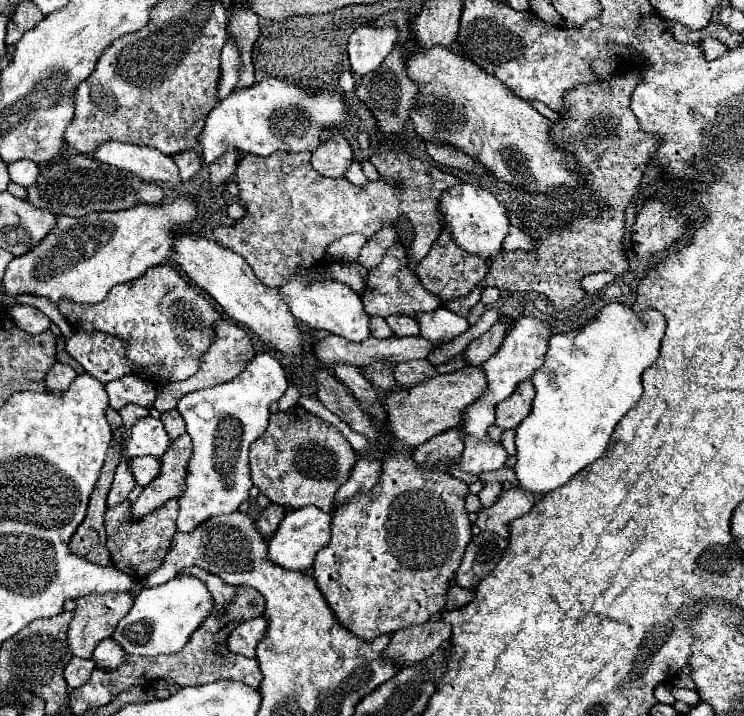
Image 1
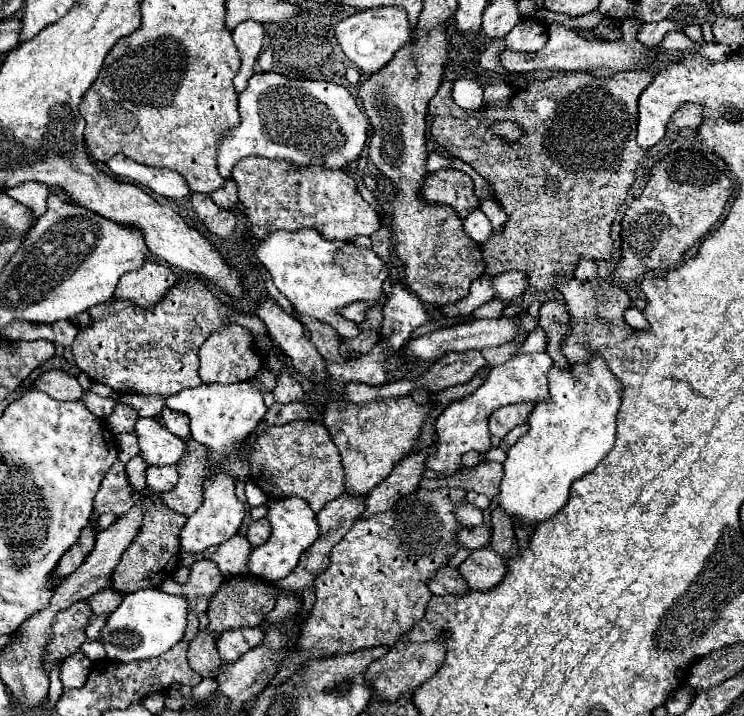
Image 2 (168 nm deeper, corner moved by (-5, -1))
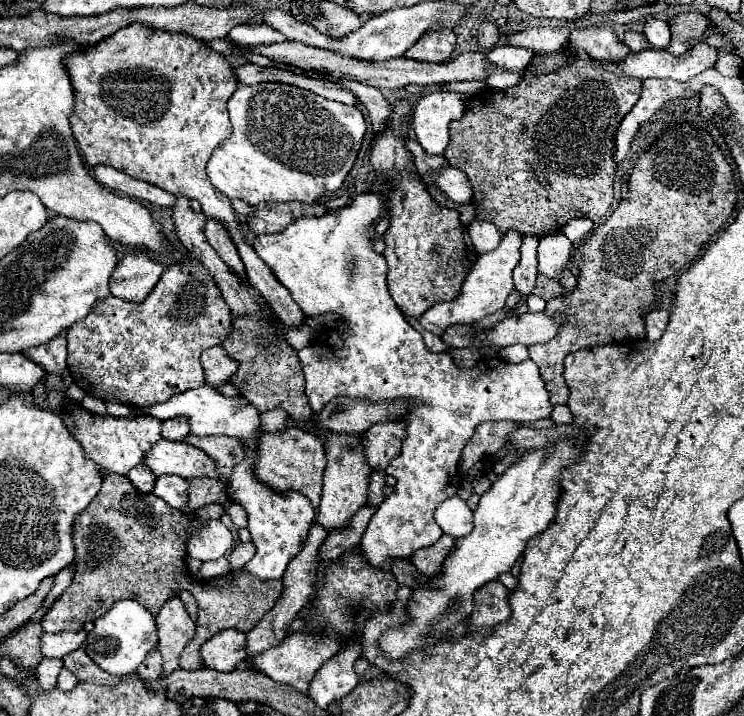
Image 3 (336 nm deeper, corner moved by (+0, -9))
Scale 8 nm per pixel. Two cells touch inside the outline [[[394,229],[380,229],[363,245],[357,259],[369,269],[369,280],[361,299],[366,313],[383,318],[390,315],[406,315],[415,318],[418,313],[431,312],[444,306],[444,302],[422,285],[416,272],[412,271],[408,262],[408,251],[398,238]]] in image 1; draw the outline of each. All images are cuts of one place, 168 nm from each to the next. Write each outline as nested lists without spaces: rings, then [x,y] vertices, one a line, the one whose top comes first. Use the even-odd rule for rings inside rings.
[[[380,229],[378,233],[374,234],[367,240],[365,245],[363,245],[357,261],[368,269],[377,267],[379,263],[382,262],[388,247],[390,247],[398,237],[397,233],[398,231],[394,229]]]
[[[397,237],[388,247],[382,262],[377,267],[369,269],[368,285],[361,296],[368,315],[383,318],[390,315],[406,315],[415,318],[418,313],[431,312],[444,306],[442,299],[433,295],[431,291],[427,291],[417,273],[410,269],[407,248],[405,249],[400,240]]]

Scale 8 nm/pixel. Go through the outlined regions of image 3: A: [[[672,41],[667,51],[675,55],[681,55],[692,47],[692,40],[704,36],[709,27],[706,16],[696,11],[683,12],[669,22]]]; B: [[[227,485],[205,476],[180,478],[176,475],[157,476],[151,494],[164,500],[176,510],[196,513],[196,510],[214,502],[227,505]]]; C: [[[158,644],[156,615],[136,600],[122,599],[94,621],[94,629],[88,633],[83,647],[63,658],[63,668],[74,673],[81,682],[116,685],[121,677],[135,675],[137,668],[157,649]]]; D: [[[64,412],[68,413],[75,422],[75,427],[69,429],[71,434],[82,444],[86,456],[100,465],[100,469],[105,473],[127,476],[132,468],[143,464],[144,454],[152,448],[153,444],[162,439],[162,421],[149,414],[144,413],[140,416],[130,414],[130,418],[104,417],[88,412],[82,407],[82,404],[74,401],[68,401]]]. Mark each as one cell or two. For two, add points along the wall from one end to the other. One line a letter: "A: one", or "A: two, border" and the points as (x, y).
A: one
B: two, border (187, 479), (187, 495), (185, 510)
C: two, border (83, 647), (85, 653), (101, 669), (109, 674), (120, 677)
D: one

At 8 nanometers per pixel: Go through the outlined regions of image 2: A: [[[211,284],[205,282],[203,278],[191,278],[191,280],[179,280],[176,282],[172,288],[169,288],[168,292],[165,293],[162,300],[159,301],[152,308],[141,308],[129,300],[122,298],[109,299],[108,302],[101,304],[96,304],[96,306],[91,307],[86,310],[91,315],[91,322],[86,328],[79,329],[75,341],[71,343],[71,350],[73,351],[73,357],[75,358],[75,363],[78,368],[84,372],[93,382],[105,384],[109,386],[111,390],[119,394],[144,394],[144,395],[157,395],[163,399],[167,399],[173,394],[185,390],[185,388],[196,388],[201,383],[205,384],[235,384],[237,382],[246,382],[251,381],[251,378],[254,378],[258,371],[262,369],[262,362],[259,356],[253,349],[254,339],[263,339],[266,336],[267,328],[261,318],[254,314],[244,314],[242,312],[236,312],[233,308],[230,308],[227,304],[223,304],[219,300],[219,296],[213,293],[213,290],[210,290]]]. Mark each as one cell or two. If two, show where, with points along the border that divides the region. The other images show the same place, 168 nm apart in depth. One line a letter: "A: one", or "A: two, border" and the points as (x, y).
A: two, border (254, 338), (237, 323), (228, 323), (217, 329), (197, 350), (197, 372), (202, 382)

